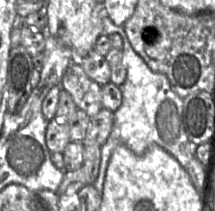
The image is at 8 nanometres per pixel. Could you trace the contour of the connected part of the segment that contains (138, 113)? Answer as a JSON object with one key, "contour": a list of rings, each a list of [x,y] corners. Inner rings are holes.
{"contour":[[[104,17],[103,34],[119,34],[123,40],[124,62],[127,68],[127,77],[120,86],[122,104],[114,112],[112,132],[101,146],[101,163],[98,176],[93,186],[102,195],[105,175],[109,160],[114,149],[119,144],[126,145],[135,154],[143,154],[151,145],[158,145],[178,160],[186,169],[191,158],[195,155],[198,145],[195,145],[187,136],[183,125],[183,99],[176,94],[170,85],[169,79],[162,73],[152,71],[146,62],[139,56],[130,44],[123,26],[117,26],[110,17]]]}

